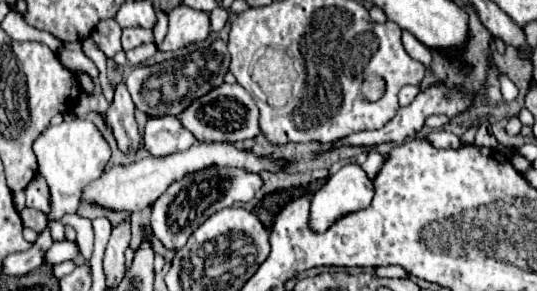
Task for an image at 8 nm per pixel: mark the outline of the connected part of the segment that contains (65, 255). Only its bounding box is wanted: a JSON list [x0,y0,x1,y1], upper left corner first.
[44,241,76,265]

